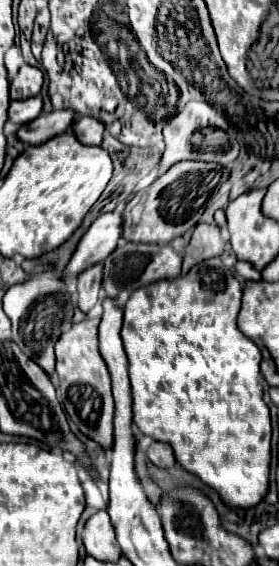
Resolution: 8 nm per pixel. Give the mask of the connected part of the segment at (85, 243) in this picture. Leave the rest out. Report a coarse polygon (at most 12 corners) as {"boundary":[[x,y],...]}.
{"boundary":[[105,213],[81,237],[63,271],[101,263],[121,239],[121,213]]}

